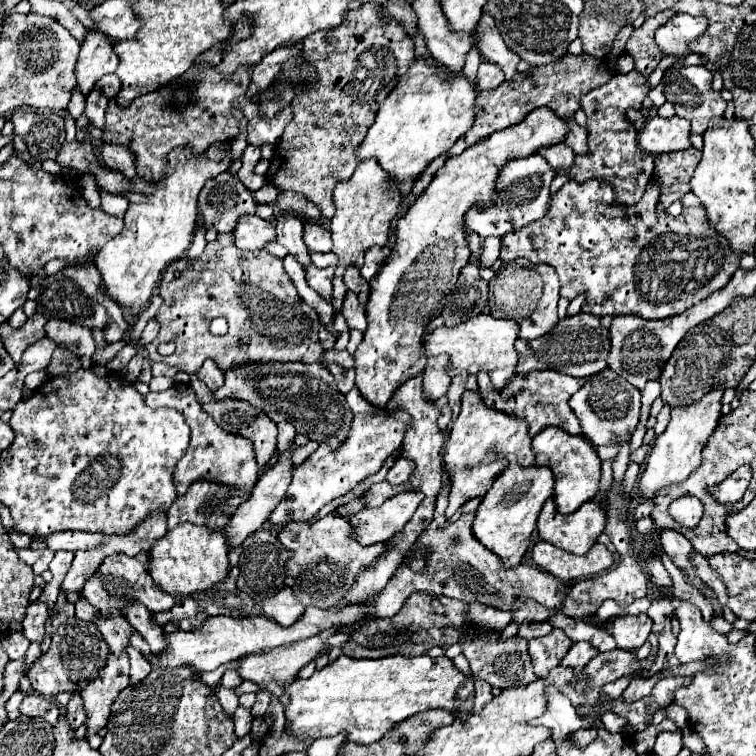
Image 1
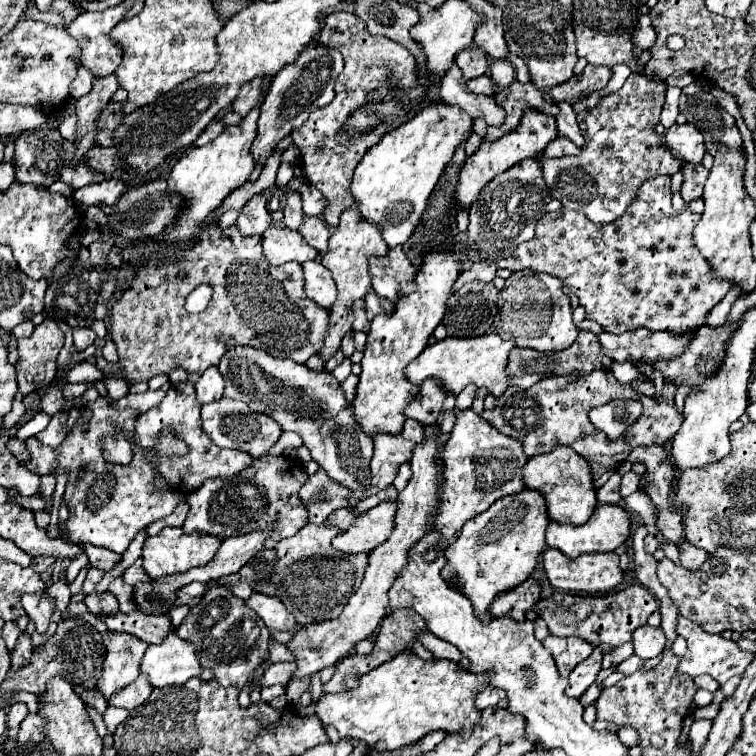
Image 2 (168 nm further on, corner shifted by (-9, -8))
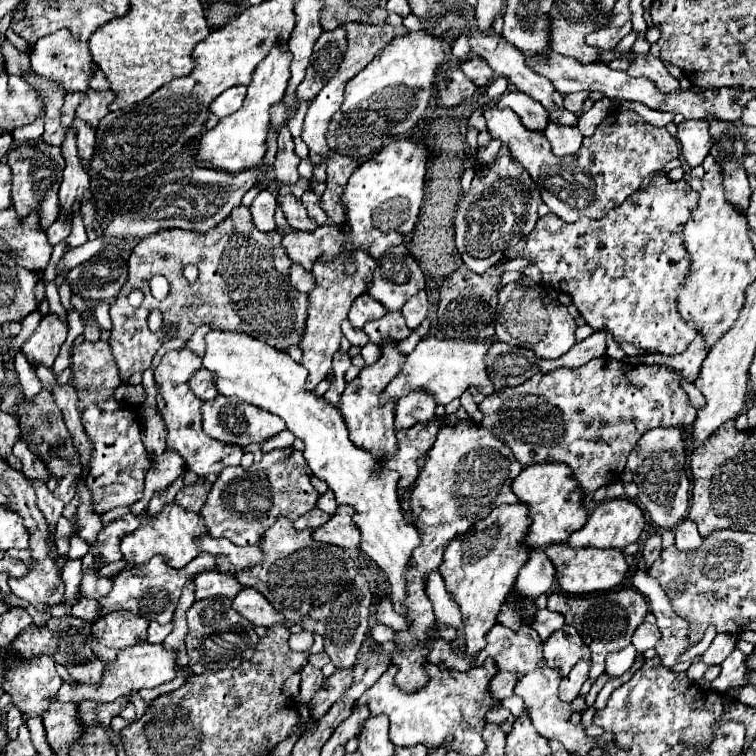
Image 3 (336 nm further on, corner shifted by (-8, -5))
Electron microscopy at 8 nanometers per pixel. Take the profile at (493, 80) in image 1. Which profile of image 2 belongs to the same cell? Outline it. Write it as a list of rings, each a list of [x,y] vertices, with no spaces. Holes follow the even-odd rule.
[[[483,74],[483,76],[475,78],[475,80],[469,80],[467,88],[471,88],[471,92],[479,92],[479,94],[485,94],[485,96],[495,94],[495,84],[487,74]]]

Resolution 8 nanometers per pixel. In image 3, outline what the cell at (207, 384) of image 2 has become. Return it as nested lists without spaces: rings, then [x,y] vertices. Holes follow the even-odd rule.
[[[198,369],[198,373],[190,379],[190,389],[194,391],[196,397],[200,397],[202,401],[210,401],[218,395],[218,389],[216,389],[216,379],[214,379],[214,373],[208,371],[208,369]]]

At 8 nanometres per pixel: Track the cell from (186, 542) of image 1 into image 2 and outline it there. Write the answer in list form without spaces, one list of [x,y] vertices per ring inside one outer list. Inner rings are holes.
[[[163,528],[157,536],[149,536],[143,544],[143,570],[149,574],[149,578],[157,580],[167,574],[179,574],[187,572],[195,566],[205,566],[213,560],[217,548],[221,546],[221,540],[217,536],[207,536],[205,532],[191,532],[185,534],[183,528]]]

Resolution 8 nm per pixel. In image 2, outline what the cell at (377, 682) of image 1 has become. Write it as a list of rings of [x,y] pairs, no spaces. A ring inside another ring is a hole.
[[[397,654],[389,662],[381,664],[379,668],[363,674],[359,678],[359,688],[339,692],[339,694],[323,694],[317,702],[317,716],[323,726],[335,726],[341,738],[357,738],[367,742],[369,748],[375,750],[397,750],[415,744],[425,734],[433,730],[443,730],[447,734],[471,730],[477,722],[481,712],[475,708],[475,696],[489,686],[489,674],[473,674],[461,670],[457,662],[451,660],[431,660],[425,662],[415,654]]]

